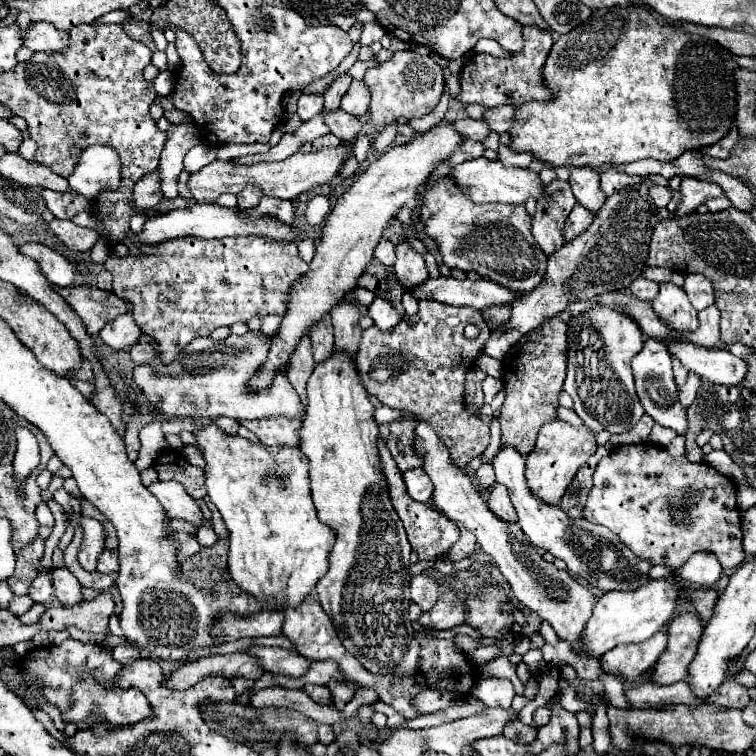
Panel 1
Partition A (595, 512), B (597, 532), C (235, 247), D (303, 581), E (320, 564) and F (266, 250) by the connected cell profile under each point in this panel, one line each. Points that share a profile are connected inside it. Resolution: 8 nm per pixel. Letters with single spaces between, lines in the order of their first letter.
A
B
C F
D E

